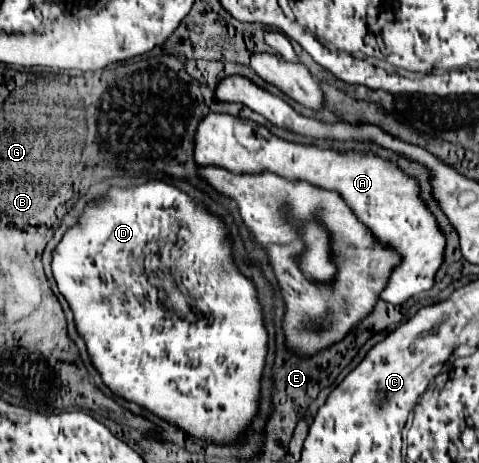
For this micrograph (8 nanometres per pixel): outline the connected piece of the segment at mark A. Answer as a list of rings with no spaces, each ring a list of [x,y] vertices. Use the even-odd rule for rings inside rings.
[[[209,114],[199,126],[195,134],[195,162],[201,166],[221,166],[233,174],[261,174],[273,172],[287,180],[303,180],[311,186],[333,190],[341,194],[345,204],[349,204],[351,212],[357,216],[361,224],[389,250],[399,254],[399,262],[391,272],[389,282],[379,292],[379,298],[391,304],[403,304],[407,298],[417,292],[429,290],[435,280],[435,272],[443,262],[445,236],[437,226],[435,216],[427,210],[427,206],[419,198],[419,186],[407,174],[403,174],[391,162],[377,158],[373,154],[357,154],[357,152],[335,152],[323,150],[317,146],[293,144],[273,136],[265,126],[255,122],[235,120],[229,114]],[[235,124],[249,124],[259,140],[259,150],[251,152],[235,138]]]

